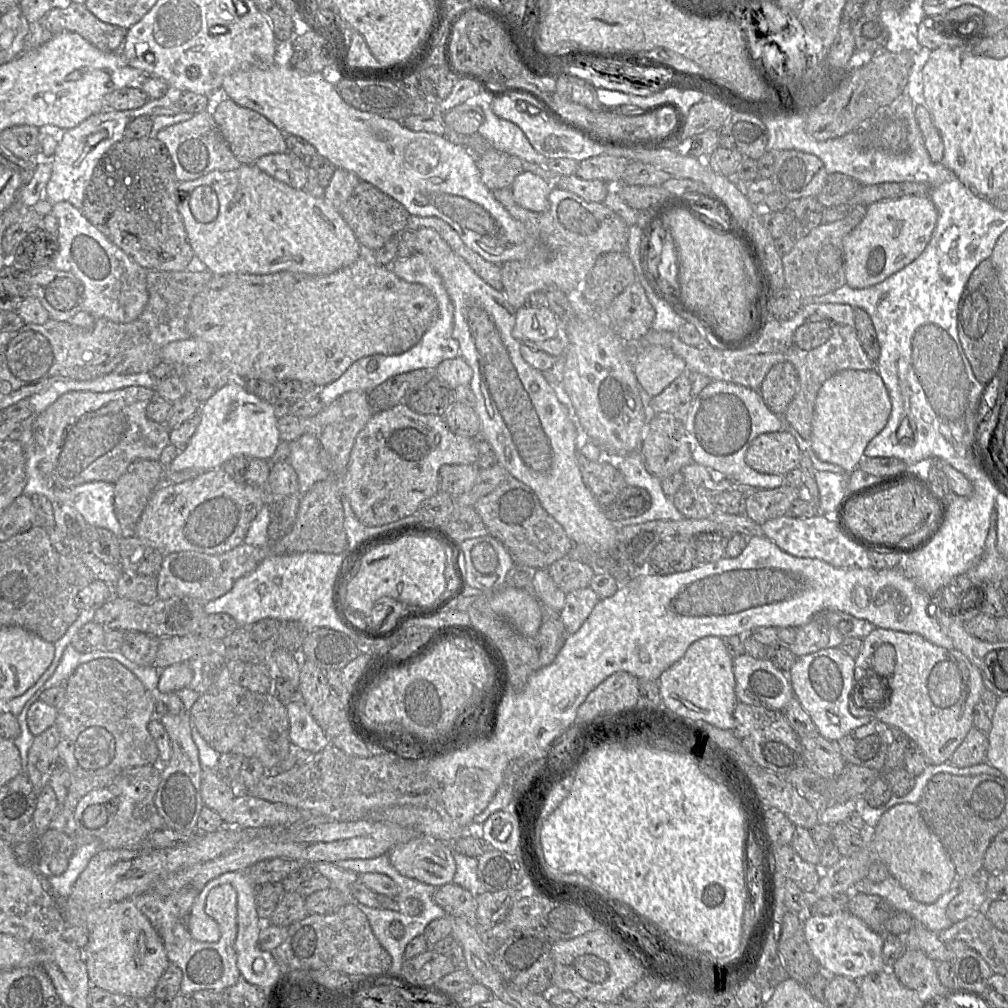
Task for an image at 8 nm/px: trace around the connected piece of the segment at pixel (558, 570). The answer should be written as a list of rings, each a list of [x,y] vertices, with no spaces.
[[[568,557],[553,562],[547,569],[555,584],[566,594],[589,587],[594,576],[589,565]]]

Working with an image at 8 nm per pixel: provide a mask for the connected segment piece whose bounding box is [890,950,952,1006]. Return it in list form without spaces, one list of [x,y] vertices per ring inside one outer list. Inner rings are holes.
[[[905,950],[890,969],[900,983],[915,991],[924,1006],[934,998],[944,998],[952,990],[944,987],[937,976],[937,963],[918,950]]]

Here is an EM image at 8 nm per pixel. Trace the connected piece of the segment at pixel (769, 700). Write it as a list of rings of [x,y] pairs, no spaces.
[[[744,653],[733,659],[733,672],[735,694],[739,702],[783,711],[794,697],[788,674],[780,671],[766,658],[756,659]]]

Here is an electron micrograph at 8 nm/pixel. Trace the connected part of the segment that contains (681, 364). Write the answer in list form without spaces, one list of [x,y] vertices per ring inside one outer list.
[[[651,345],[634,356],[633,371],[640,387],[654,397],[686,372],[686,363],[670,349]]]

